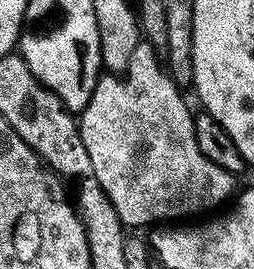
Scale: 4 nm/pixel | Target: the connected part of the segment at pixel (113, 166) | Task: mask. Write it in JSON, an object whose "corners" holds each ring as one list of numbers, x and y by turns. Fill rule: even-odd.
{"corners":[[141,41,138,49,134,49,134,55,130,57,128,70,123,72,122,77,116,73,101,74,100,78,96,80,94,91,90,97,90,101,86,105,86,109,79,112,78,115,82,145,86,145,86,153,90,153,90,165,94,165,94,177,98,177,98,185,102,185,102,189,106,189,106,197,110,197,110,201,114,205,118,217,129,228,144,227,147,223,156,225,161,221,184,221,187,220,184,219,187,215,200,215,203,211,213,210,212,212,215,212,217,209,223,208,238,191,238,186,236,187,237,176,233,172,214,165,214,161,210,161,202,153,202,149,198,149,196,121,193,112,188,112,188,107,184,104,183,97,180,96,181,88,177,86,171,74,162,66,162,63,162,68,160,68,160,63,156,60,156,55,152,51,155,51,153,44]]}

